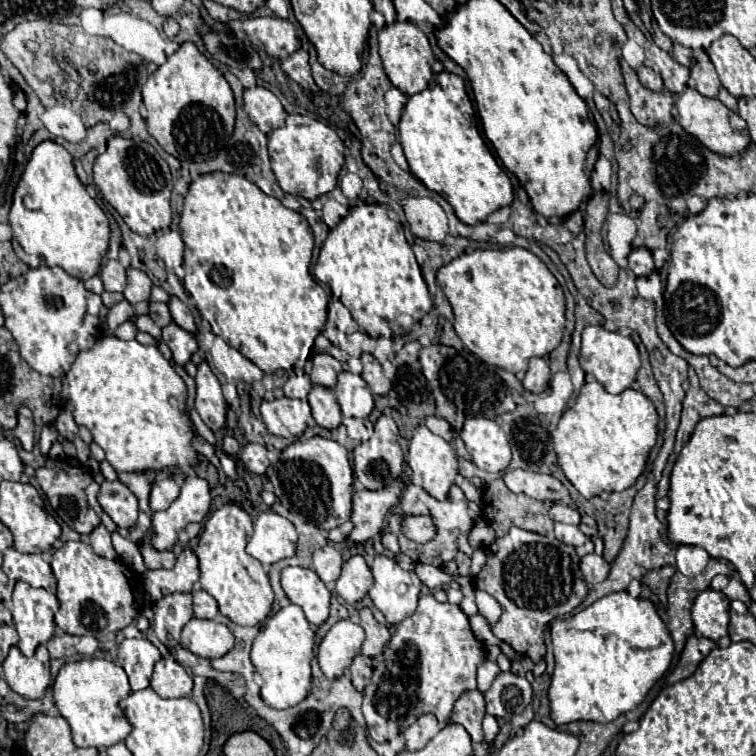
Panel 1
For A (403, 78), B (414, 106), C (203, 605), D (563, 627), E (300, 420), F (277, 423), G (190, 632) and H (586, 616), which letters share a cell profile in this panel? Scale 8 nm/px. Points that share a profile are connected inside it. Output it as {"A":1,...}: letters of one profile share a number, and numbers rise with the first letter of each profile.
{"A":1,"B":2,"C":3,"D":4,"E":5,"F":5,"G":6,"H":4}

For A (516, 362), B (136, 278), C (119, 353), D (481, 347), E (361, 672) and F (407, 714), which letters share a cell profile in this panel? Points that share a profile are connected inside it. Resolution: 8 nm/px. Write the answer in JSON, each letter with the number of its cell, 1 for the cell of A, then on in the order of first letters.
{"A":1,"B":2,"C":3,"D":1,"E":4,"F":5}

